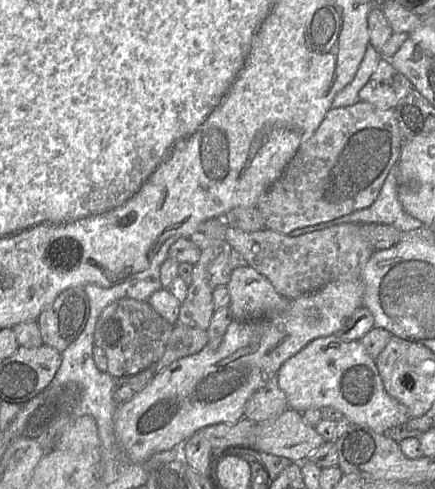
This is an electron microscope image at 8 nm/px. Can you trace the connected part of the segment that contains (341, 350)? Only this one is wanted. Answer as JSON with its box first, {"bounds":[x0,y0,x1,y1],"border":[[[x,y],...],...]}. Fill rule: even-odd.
{"bounds":[276,335,410,434],"border":[[[336,335],[316,338],[287,359],[276,376],[279,387],[286,395],[288,407],[301,414],[308,409],[331,407],[340,411],[351,423],[368,427],[381,434],[410,419],[407,409],[385,391],[375,360],[369,356],[360,341],[344,342]]]}

